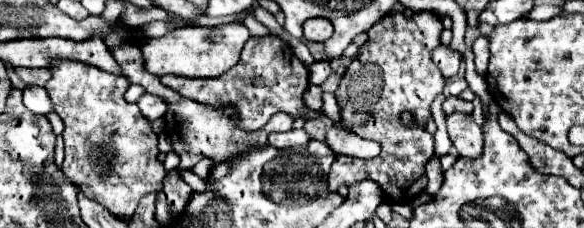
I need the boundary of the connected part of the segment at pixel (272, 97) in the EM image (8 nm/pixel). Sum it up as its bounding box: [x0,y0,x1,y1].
[161,36,321,130]

